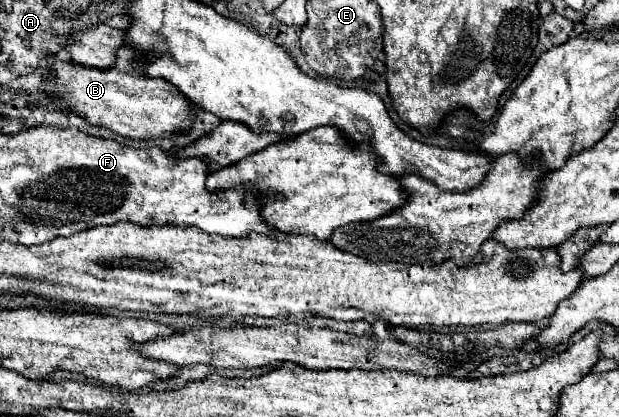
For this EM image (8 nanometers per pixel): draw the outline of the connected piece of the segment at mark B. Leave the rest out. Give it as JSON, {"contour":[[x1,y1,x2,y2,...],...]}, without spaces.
{"contour":[[123,46,117,52,117,60,109,68,89,68,71,60,59,60,57,56,49,56,49,74,43,76,43,86,45,92,53,94,51,102,57,104,61,110,71,110,79,114,83,120,87,120,91,126,105,126,113,130,119,136,125,138,137,138,137,140,147,140,147,138,157,138,157,136,169,136,179,130,189,130,191,128,191,106,187,104,187,98,171,86,163,78,149,78,139,74,137,70,131,68,135,52,127,46]]}

